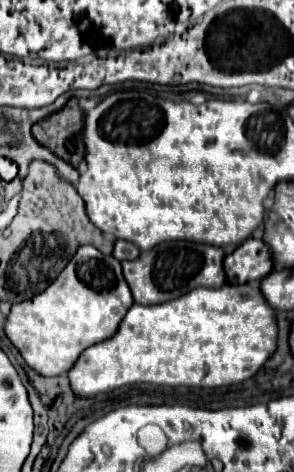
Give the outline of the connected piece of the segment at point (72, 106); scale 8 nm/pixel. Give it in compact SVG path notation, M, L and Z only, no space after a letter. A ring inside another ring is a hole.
M70 98L62 110L34 124L32 134L44 148L60 156L60 160L72 164L74 168L80 166L84 158L82 112L74 98Z

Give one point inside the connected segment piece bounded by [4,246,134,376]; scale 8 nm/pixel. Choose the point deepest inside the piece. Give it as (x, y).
(85, 304)

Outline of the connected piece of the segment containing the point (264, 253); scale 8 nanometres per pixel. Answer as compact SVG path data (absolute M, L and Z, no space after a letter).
M248 238L224 258L224 272L228 284L246 284L260 280L272 270L270 250L262 240Z

